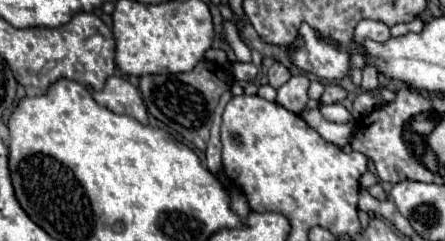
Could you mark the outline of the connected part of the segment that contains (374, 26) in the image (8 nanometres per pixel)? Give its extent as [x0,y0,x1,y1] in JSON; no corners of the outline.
[354,19,390,43]

